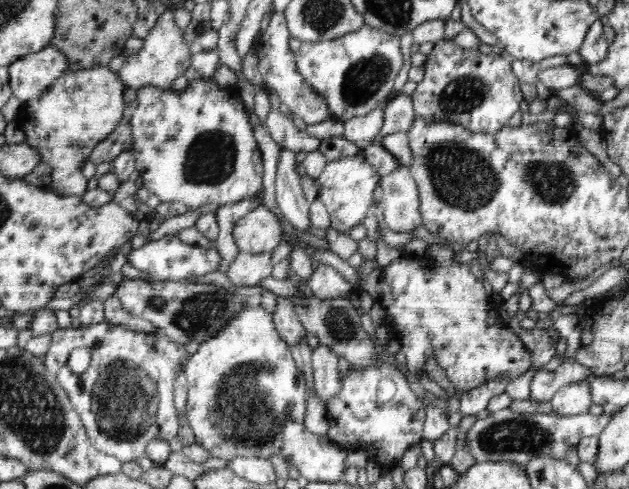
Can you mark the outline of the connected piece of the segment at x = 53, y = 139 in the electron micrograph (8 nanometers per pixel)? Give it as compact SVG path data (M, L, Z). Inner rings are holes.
M97 66L80 72L66 71L41 97L24 103L22 112L28 120L25 142L40 152L44 163L51 165L52 191L82 197L88 190L88 180L81 174L82 164L89 159L96 144L106 139L121 122L126 108L125 89L117 73L106 66Z

